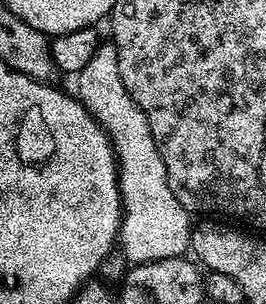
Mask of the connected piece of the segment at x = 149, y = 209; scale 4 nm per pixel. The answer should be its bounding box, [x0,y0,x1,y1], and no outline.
[74,44,194,264]

